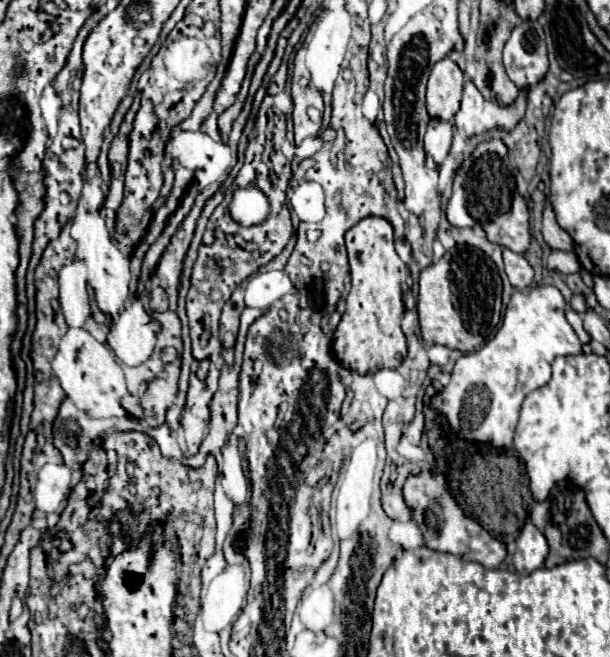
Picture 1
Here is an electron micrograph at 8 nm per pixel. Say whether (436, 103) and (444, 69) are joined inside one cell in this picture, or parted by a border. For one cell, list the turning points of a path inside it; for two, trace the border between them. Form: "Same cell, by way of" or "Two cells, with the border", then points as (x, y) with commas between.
Same cell, by way of (434, 98)

